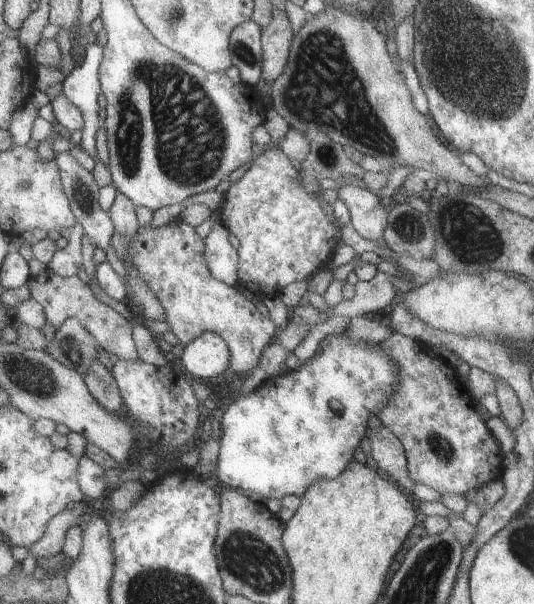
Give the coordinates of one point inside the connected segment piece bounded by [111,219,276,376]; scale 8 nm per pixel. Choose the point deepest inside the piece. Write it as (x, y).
(170, 258)

